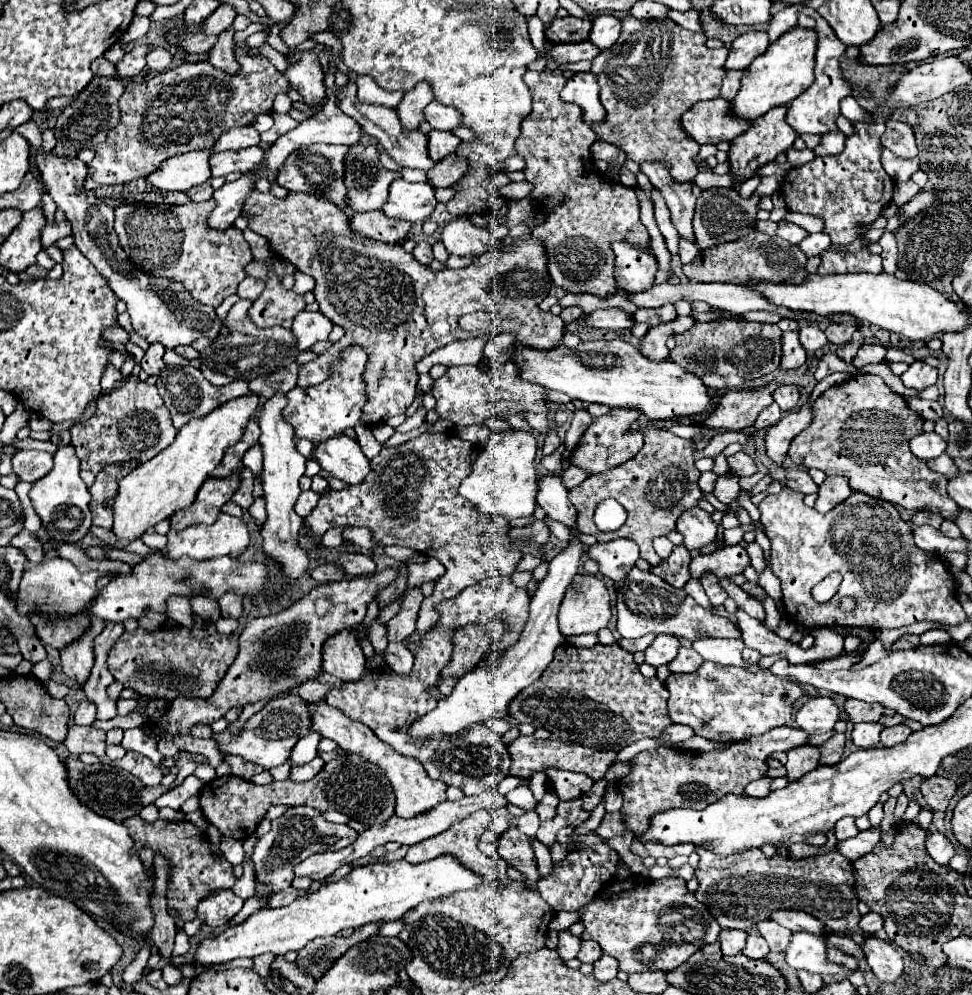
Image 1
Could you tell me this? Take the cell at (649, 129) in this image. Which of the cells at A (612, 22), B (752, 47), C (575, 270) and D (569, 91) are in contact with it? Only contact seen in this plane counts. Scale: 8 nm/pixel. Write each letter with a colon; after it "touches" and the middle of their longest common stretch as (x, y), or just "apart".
A: touches (617, 38)
B: touches (725, 60)
C: touches (593, 131)
D: touches (599, 98)

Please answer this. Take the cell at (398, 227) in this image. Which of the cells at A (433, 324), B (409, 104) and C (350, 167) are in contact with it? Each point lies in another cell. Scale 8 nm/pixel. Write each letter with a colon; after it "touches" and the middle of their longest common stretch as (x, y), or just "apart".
A: touches (367, 236)
B: apart
C: touches (366, 211)

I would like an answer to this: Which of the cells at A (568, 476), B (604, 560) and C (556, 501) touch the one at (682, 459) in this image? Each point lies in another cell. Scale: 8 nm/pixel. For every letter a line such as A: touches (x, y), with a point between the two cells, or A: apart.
A: touches (579, 483)
B: touches (623, 537)
C: touches (574, 506)

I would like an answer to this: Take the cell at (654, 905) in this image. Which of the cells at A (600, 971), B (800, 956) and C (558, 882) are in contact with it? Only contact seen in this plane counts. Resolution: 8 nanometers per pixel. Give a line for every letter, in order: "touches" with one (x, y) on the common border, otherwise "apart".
A: touches (614, 959)
B: apart
C: touches (597, 892)

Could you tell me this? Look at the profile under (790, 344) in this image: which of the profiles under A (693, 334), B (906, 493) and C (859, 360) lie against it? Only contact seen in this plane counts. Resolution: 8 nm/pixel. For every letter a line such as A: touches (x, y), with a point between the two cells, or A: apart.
A: touches (781, 349)
B: apart
C: apart

